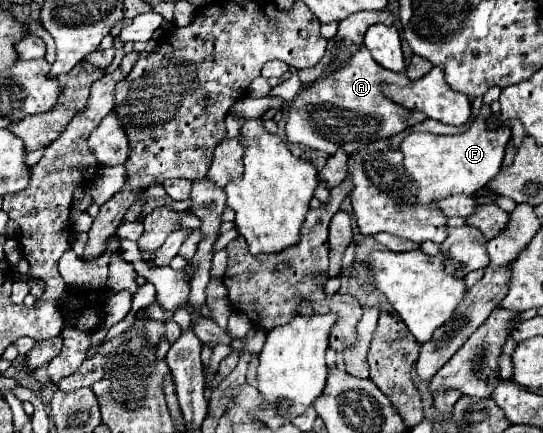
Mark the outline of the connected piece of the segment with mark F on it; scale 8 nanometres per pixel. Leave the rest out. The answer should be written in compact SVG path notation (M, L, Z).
M482 105L480 115L472 123L472 127L462 135L430 135L430 133L410 133L400 151L404 153L404 167L418 183L418 201L432 203L450 195L474 195L482 189L490 179L494 179L502 169L502 159L506 145L512 137L510 127L502 127L500 131L490 131L486 127L486 119L492 115L488 105Z

